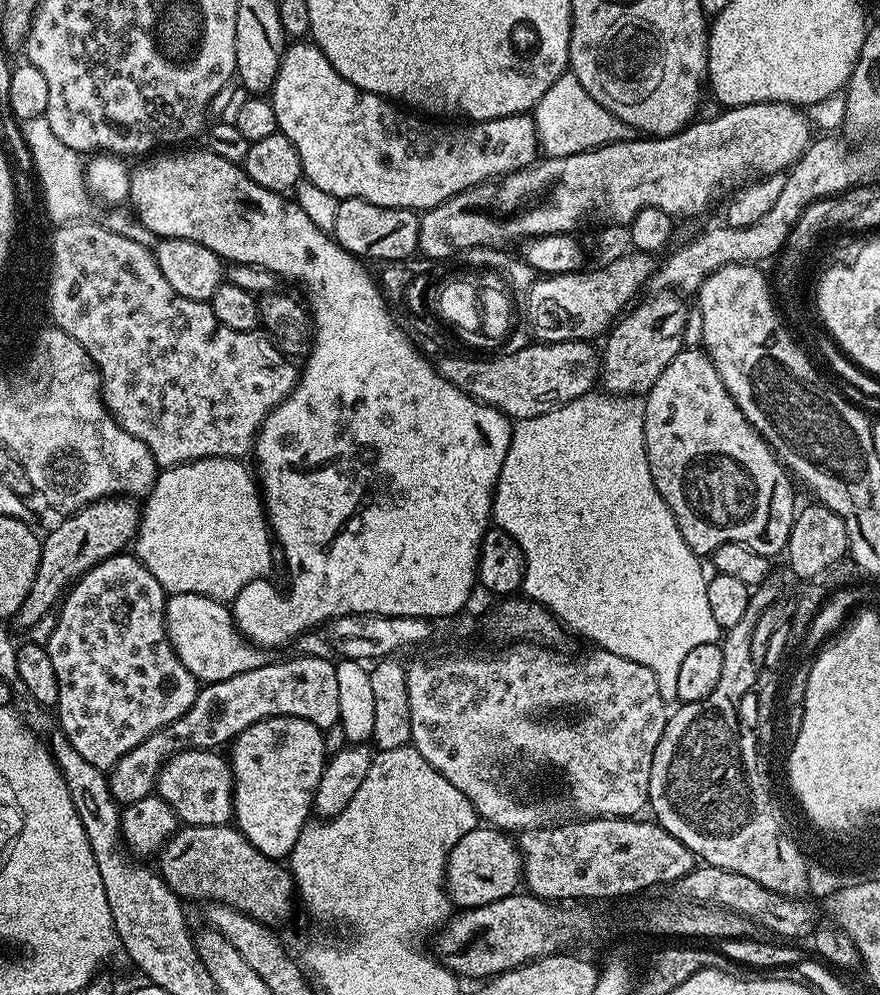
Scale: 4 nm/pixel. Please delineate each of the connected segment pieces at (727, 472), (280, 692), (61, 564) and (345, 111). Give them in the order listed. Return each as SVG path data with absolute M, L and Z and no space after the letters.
M684 348L681 350L672 359L670 366L666 366L666 370L662 370L662 374L658 374L658 382L654 382L654 386L643 397L643 402L644 441L646 442L646 454L648 455L652 481L658 490L658 494L666 502L668 509L673 512L674 518L678 522L678 530L682 534L686 546L690 546L690 550L701 558L711 557L712 552L718 550L718 546L722 546L726 542L748 544L750 550L758 550L758 554L769 558L776 558L779 552L781 555L787 549L790 530L792 529L792 519L798 511L796 496L792 493L793 477L786 474L785 465L781 463L776 453L768 447L768 443L761 438L760 433L757 432L752 423L742 414L742 410L736 405L734 398L726 390L726 386L722 382L722 378L718 374L714 362L709 358L708 353L700 348Z
M296 654L293 660L280 660L277 664L267 662L257 669L246 670L245 673L235 674L225 681L205 683L197 691L194 698L194 706L182 714L174 722L170 722L162 730L158 730L146 738L146 742L140 742L134 750L130 750L122 759L107 773L108 788L117 804L123 806L133 804L142 798L153 795L156 792L156 780L160 776L162 766L172 756L186 750L220 750L231 745L242 730L254 726L254 722L262 722L266 718L275 716L293 716L302 718L313 724L315 728L325 729L340 722L338 718L338 674L332 660L323 660L314 656Z
M105 498L87 504L76 512L65 515L64 521L47 537L43 537L40 545L40 568L36 571L34 586L30 586L30 594L26 602L22 602L16 611L14 623L20 628L32 628L39 620L48 616L48 611L55 609L63 601L67 591L87 574L95 564L100 564L111 556L121 555L124 548L136 539L140 529L142 508L139 503L128 498Z
M292 42L285 47L270 99L278 131L290 138L294 150L298 150L303 179L339 201L362 198L374 202L374 206L427 210L484 180L504 176L515 168L525 168L538 158L536 122L531 115L464 122L461 128L447 128L444 122L423 124L419 115L409 114L383 96L364 92L342 78L342 74L330 66L326 54L312 42Z

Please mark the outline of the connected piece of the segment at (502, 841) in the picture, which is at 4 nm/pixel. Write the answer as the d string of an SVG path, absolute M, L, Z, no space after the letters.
M477 826L470 830L461 840L452 847L448 855L448 867L444 869L446 891L455 907L463 910L477 908L483 904L494 902L498 898L513 895L512 888L512 856L514 860L514 840L511 835L505 834L501 829L491 826Z

